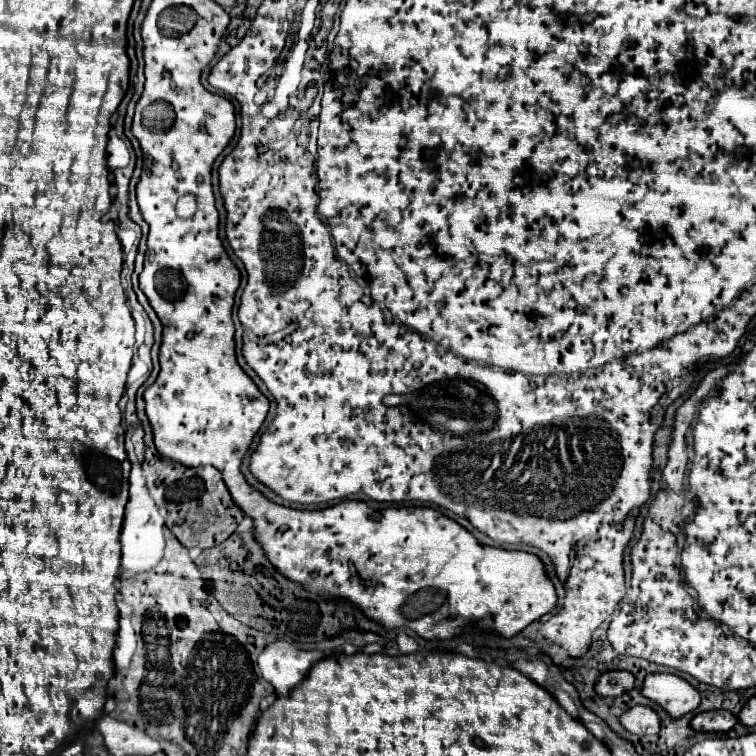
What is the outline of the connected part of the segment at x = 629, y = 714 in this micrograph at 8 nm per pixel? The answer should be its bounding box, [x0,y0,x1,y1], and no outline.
[621,706,661,736]

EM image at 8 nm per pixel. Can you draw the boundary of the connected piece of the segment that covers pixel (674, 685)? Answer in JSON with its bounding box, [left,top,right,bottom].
[641,674,701,718]

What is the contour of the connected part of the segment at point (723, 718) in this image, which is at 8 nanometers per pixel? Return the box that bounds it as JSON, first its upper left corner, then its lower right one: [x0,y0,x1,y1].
[691,710,737,732]

